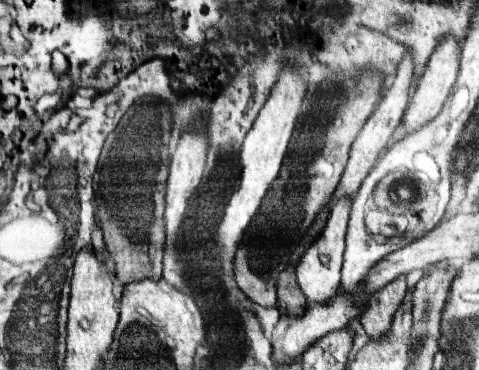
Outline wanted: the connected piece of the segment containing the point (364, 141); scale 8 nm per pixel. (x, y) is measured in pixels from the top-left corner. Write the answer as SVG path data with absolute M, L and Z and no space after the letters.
M409 50L409 52L401 58L401 62L399 62L399 66L397 66L393 84L387 88L383 100L379 102L379 106L375 108L375 112L373 112L373 114L369 116L369 120L365 122L365 126L361 128L359 136L355 138L355 142L353 142L353 146L351 146L349 162L347 162L347 166L345 166L345 170L343 170L343 176L341 176L341 180L339 180L339 186L337 186L335 194L343 194L343 196L349 196L349 198L351 198L351 196L357 192L357 188L361 186L361 180L369 174L369 170L371 170L373 164L377 162L381 150L385 148L389 136L393 134L393 128L397 128L397 124L399 124L399 120L401 120L401 116L403 116L403 112L405 112L405 108L407 108L407 102L409 102L409 86L413 84L413 80L415 80L415 60L413 60L413 52Z

